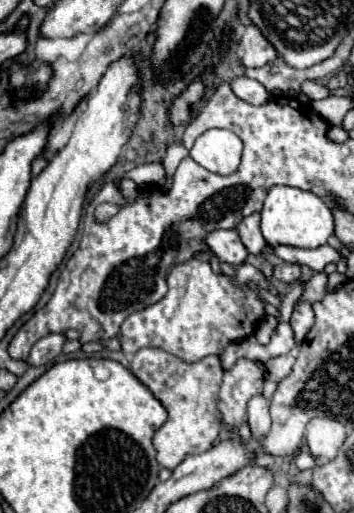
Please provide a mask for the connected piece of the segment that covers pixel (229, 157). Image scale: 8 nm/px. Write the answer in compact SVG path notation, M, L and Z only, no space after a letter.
M210 129L196 139L190 157L216 175L232 175L240 167L242 143L228 129Z

